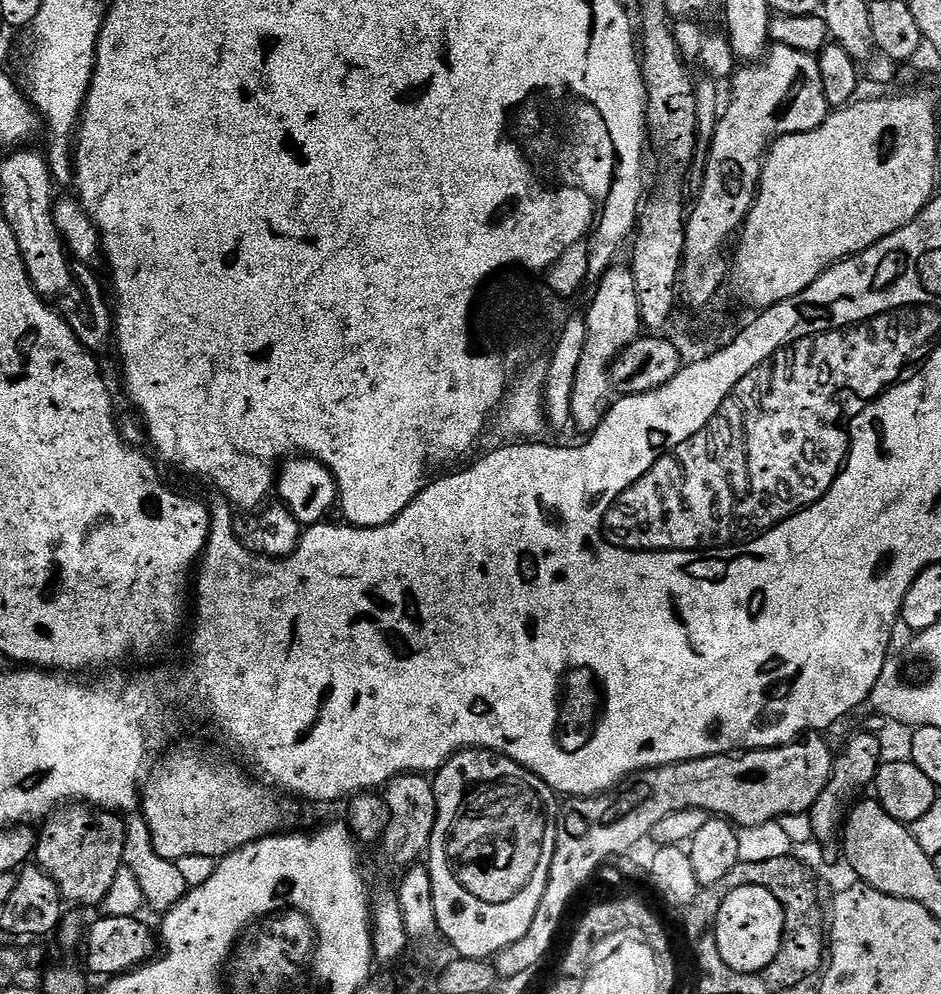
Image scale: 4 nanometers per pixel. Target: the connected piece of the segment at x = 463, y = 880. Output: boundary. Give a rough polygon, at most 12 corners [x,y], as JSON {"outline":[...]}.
{"outline":[[500,752],[432,780],[434,914],[457,957],[530,930],[558,796]]}

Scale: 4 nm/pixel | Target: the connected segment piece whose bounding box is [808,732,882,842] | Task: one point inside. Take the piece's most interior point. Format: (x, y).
(854, 770)

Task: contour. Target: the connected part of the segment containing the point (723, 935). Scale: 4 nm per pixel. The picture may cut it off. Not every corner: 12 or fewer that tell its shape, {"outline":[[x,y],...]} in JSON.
{"outline":[[762,886],[736,889],[714,935],[728,968],[774,962],[784,910]]}

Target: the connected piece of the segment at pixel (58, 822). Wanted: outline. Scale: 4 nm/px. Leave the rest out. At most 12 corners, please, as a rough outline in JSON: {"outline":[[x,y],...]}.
{"outline":[[69,802],[38,832],[35,863],[61,897],[103,905],[125,821]]}

